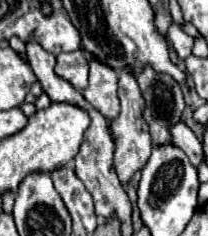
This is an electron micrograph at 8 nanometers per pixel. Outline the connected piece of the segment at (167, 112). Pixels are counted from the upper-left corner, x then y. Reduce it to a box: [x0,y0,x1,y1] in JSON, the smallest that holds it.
[137,68,185,146]

